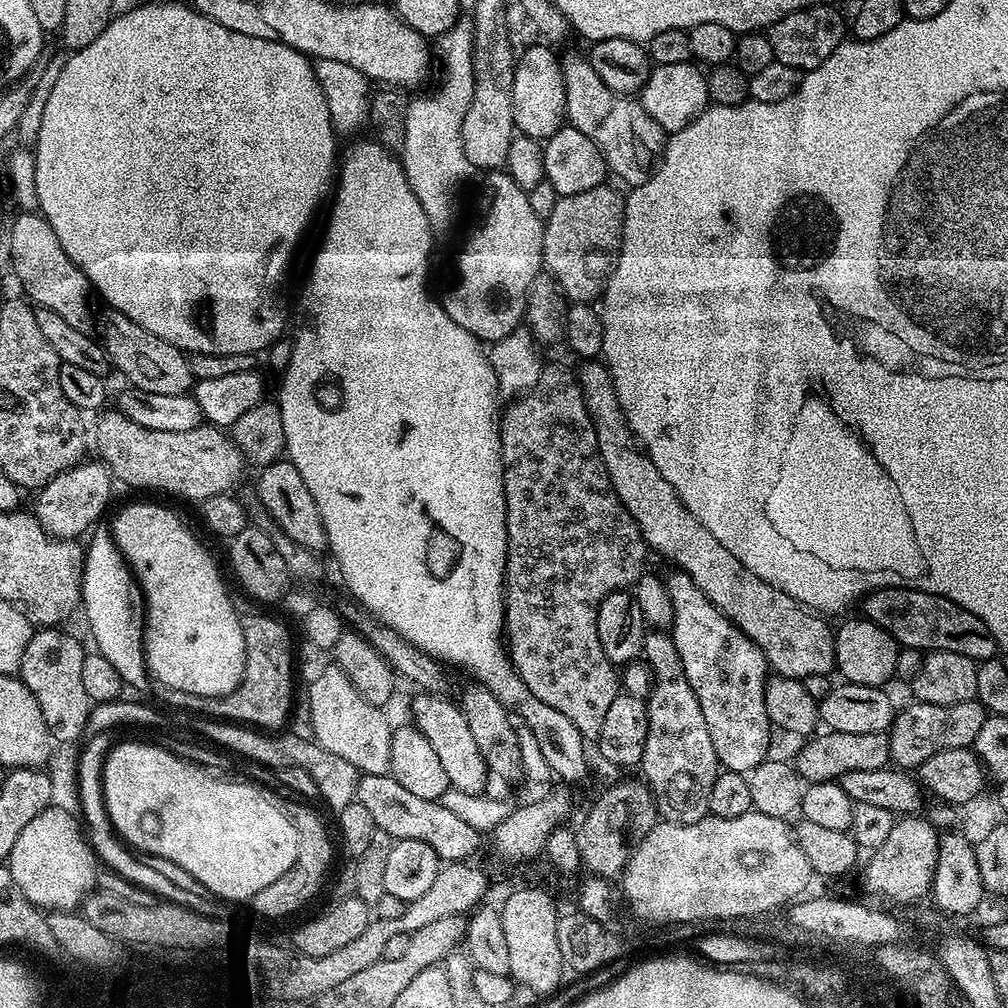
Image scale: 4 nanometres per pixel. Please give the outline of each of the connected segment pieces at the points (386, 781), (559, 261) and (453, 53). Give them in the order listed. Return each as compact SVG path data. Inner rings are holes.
M390 774L361 775L356 787L356 800L366 806L370 818L374 818L377 829L391 836L393 841L402 839L420 839L434 850L444 862L464 862L480 848L482 834L462 822L453 811L448 810L440 800L427 800L410 794Z
M608 187L559 197L553 212L544 221L543 267L547 275L556 279L565 297L578 304L592 304L603 297L604 287L620 257L626 200Z
M468 18L457 20L451 30L439 37L444 81L437 86L436 92L413 99L406 114L402 141L404 173L415 196L422 203L428 220L437 231L444 230L451 224L456 194L462 182L474 172L463 149L463 120L475 96L475 38L473 21Z

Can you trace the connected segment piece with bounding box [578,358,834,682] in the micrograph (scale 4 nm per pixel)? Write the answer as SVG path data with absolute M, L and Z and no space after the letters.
M592 358L578 371L580 387L584 389L584 405L590 418L596 422L596 437L602 462L608 471L610 482L626 510L644 535L644 542L653 553L665 556L679 571L686 573L710 598L710 602L746 638L750 638L762 650L769 669L788 680L803 681L808 675L828 676L834 668L834 632L823 615L798 603L790 594L782 594L774 586L762 582L758 574L750 574L690 510L676 497L674 486L662 478L662 470L643 451L632 449L634 437L628 420L618 402L618 394L612 385L612 375L599 359Z

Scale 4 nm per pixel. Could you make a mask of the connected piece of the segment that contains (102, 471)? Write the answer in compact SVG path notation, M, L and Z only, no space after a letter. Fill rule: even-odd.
M81 462L67 468L65 472L58 474L49 484L39 489L37 496L40 497L36 500L34 514L40 525L59 540L76 540L84 531L87 533L97 523L95 520L107 510L108 503L112 500L112 484L114 485L112 473L103 463L88 463Z

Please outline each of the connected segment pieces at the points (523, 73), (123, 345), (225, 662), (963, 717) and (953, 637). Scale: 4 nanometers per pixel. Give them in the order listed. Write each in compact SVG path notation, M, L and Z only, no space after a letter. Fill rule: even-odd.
M539 42L533 48L520 54L513 74L513 122L515 131L522 136L529 136L541 142L554 135L559 128L565 127L566 86L564 69L559 55L551 52L549 45Z
M105 311L104 316L104 340L102 347L108 353L108 359L111 367L116 368L122 375L128 379L127 383L138 390L146 390L150 394L182 394L183 392L191 393L194 388L194 377L190 366L188 365L188 356L175 348L170 342L150 334L150 330L142 330L138 322L126 318L126 314L121 312Z
M128 504L116 516L116 521L110 524L110 531L116 544L120 547L120 553L128 561L129 568L132 569L135 579L138 581L140 591L144 597L146 605L146 619L144 622L144 659L148 665L148 671L153 677L156 676L172 692L182 691L190 695L207 696L209 698L221 698L230 696L232 691L240 684L240 679L244 677L244 639L242 638L242 626L240 625L241 613L236 612L232 605L232 600L228 597L228 592L224 589L224 580L220 577L220 572L216 569L216 564L212 561L210 553L204 549L204 544L171 512L168 508L163 508L160 504Z
M977 699L958 702L954 706L934 706L933 704L912 702L909 708L904 708L901 712L899 709L895 713L891 729L888 732L891 763L901 770L916 770L919 769L922 762L926 762L926 758L930 758L942 750L972 748L978 738L978 730L982 730L985 715L986 709Z
M874 588L863 597L863 619L874 622L886 634L890 634L897 645L916 648L927 654L930 652L949 652L962 654L966 658L983 662L997 655L996 639L990 634L986 622L970 610L962 610L950 598L923 592L917 588Z

